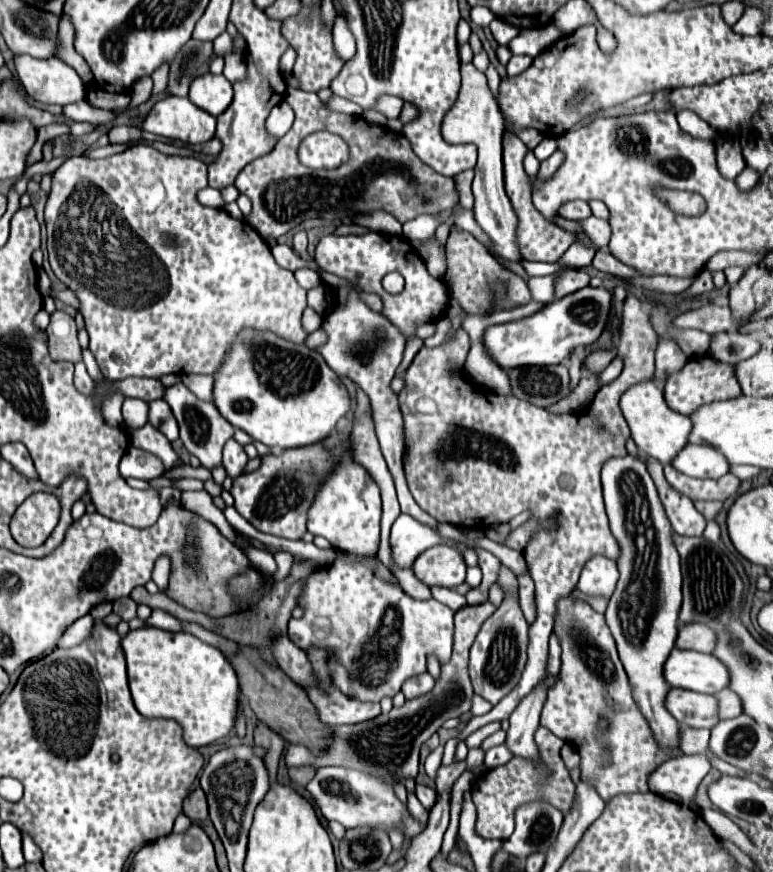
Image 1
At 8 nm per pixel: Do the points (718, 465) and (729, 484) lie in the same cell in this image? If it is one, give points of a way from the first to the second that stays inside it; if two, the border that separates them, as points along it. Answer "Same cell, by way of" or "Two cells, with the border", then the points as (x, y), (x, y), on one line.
Two cells, with the border (671, 464), (680, 473), (698, 479), (719, 479), (730, 472)

